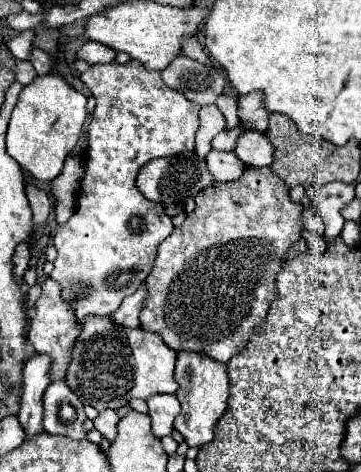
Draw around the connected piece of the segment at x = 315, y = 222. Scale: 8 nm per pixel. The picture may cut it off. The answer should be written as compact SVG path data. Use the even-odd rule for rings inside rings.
M308 205L304 206L304 210L302 212L302 223L304 228L308 231L313 229L317 229L321 225L321 235L324 235L324 224L321 219L313 214Z

